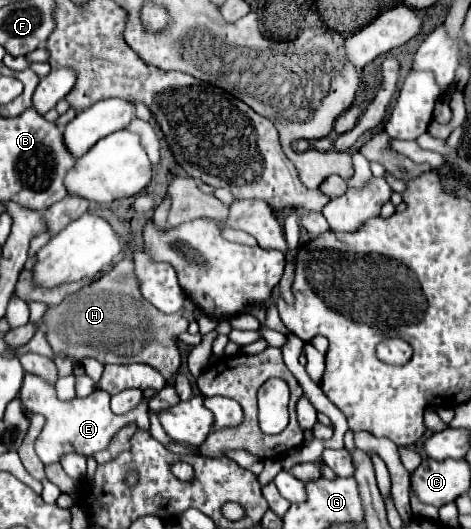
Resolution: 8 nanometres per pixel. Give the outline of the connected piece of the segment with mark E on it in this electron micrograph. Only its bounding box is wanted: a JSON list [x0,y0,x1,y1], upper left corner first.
[23,374,155,464]

